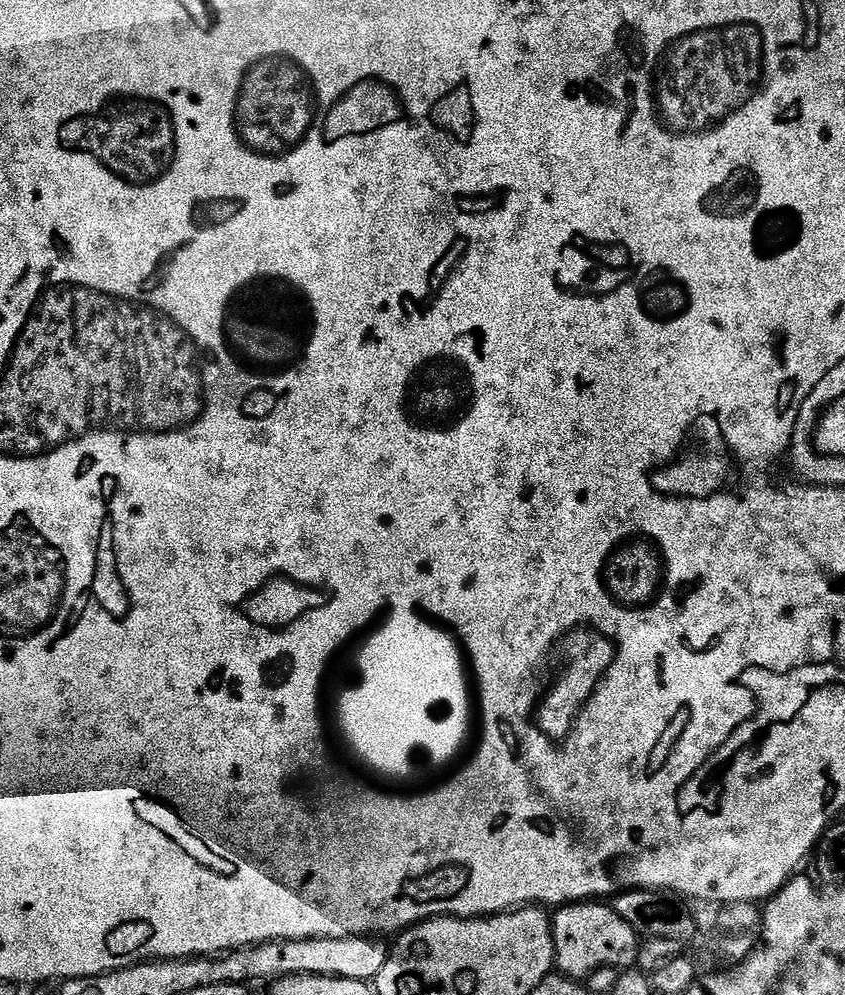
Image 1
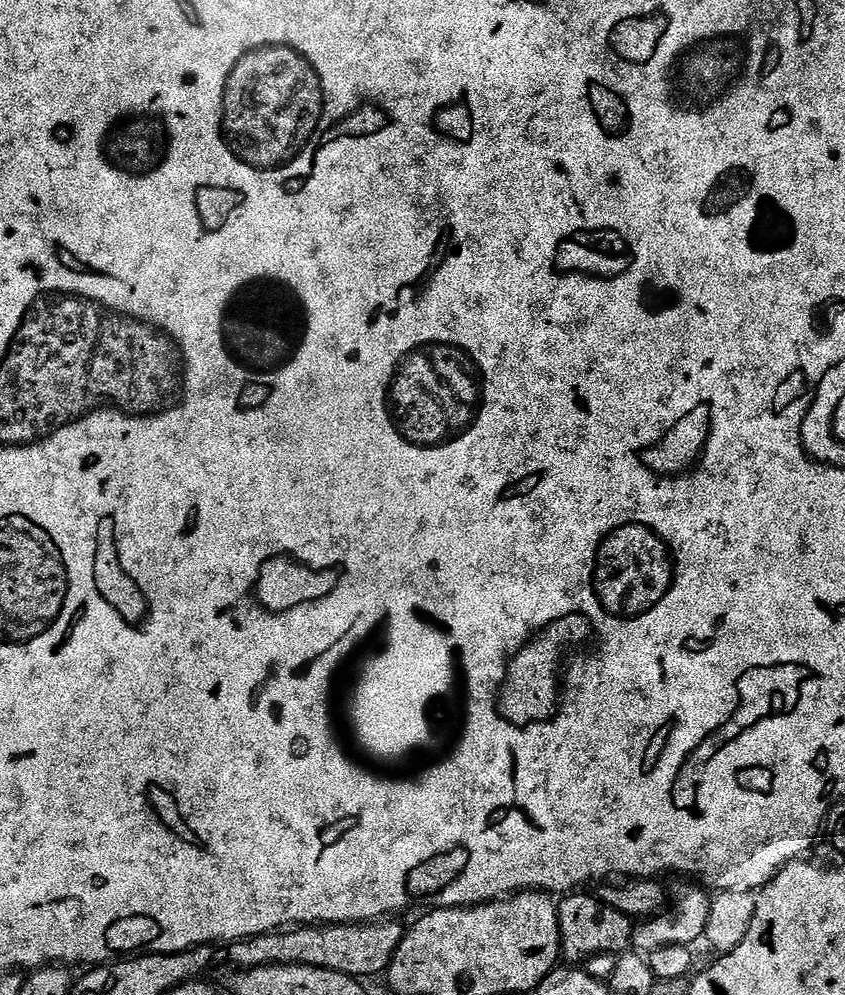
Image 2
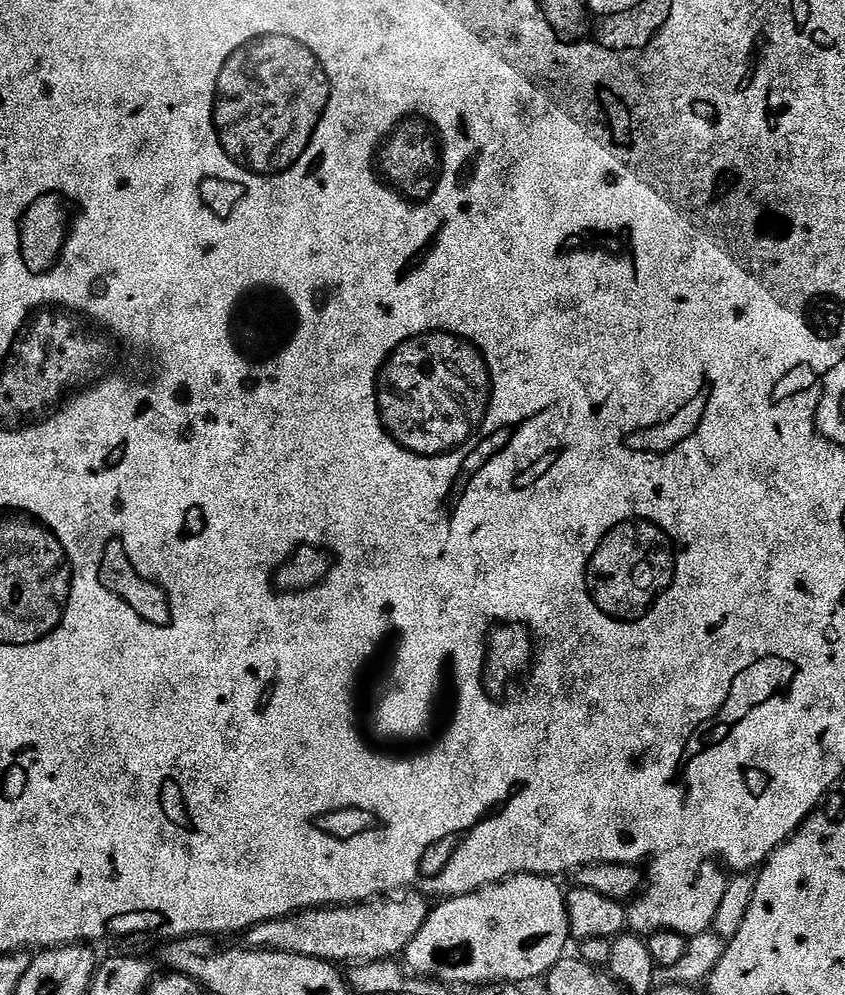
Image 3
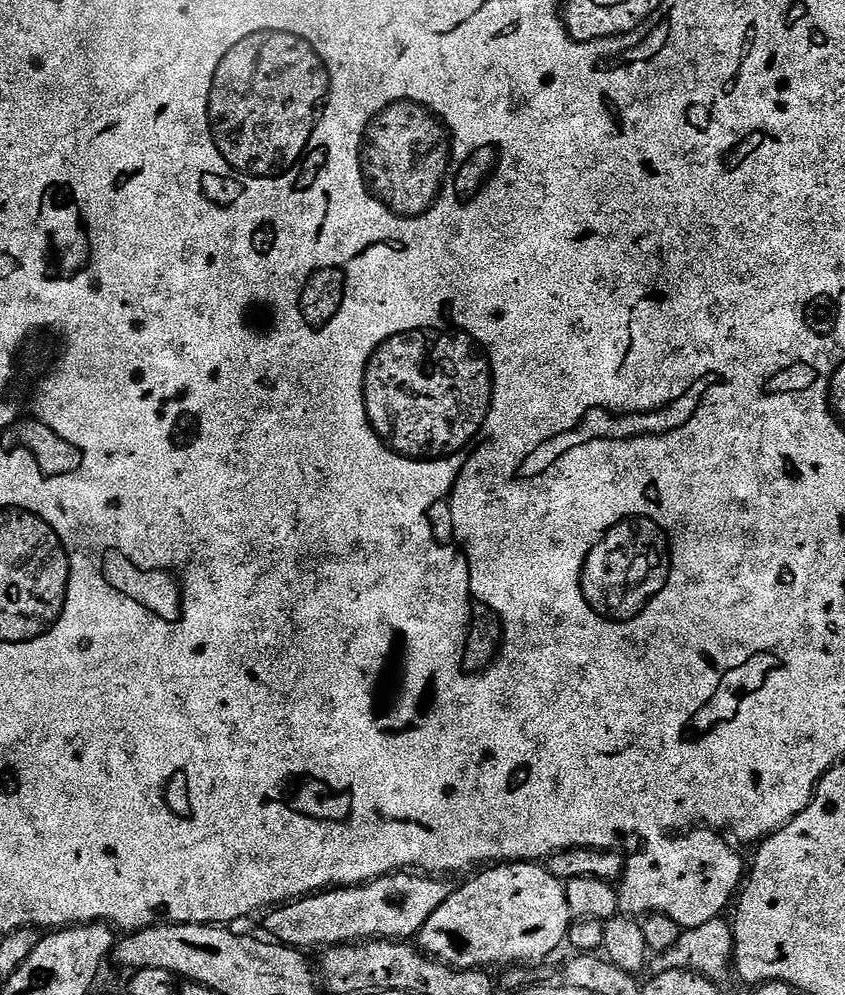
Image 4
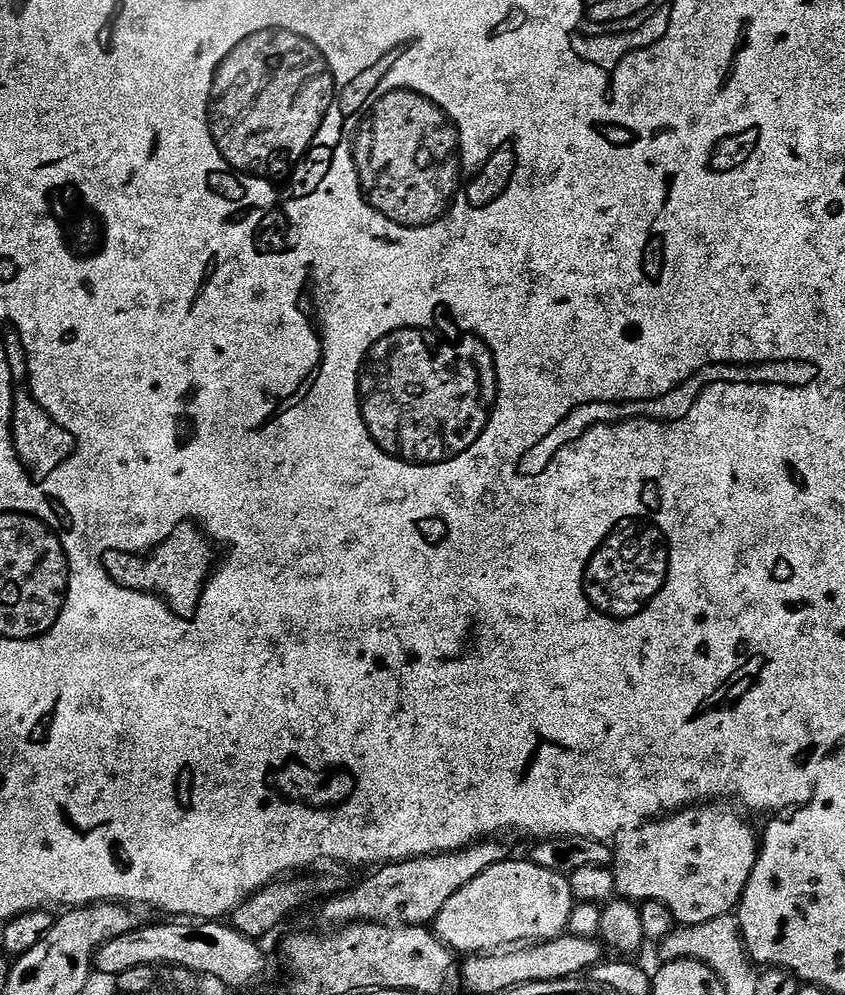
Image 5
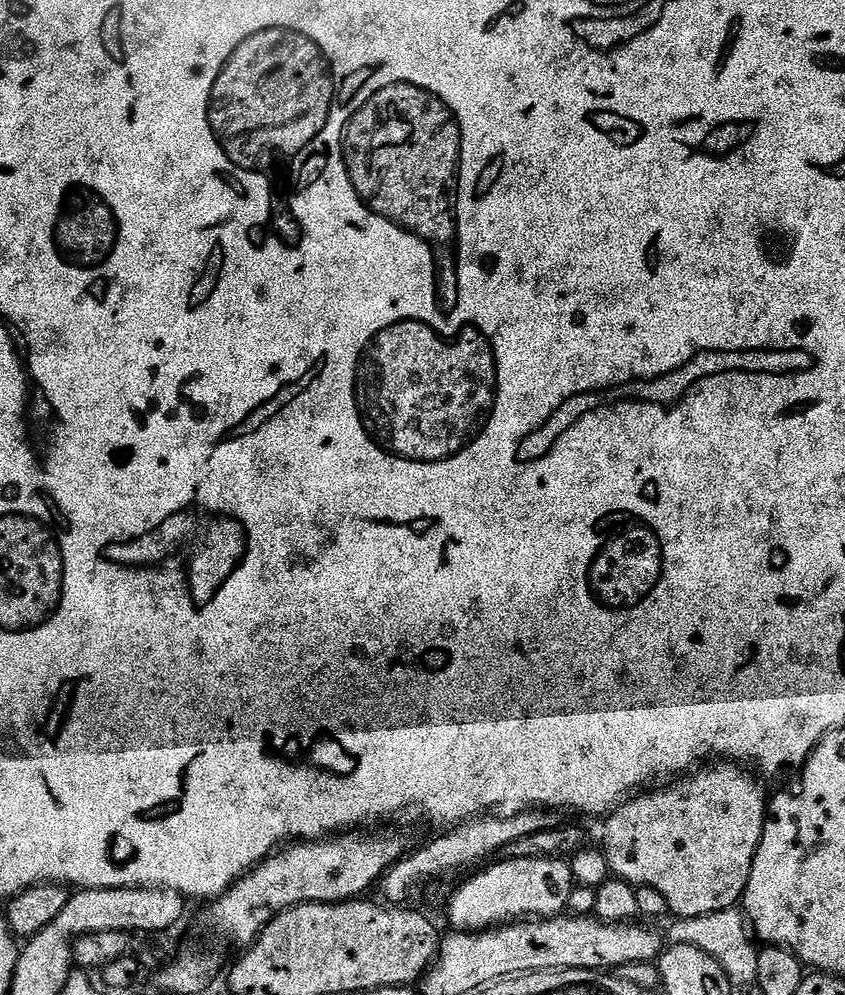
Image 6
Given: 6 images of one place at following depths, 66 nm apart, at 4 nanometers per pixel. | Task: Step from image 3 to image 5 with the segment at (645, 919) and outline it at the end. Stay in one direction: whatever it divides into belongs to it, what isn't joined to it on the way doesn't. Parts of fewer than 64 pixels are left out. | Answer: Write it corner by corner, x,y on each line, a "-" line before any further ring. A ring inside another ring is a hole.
712,802
707,806
681,808
667,818
657,818
623,833
614,844
617,893
628,901
661,903
673,912
680,926
710,922
710,918
735,913
756,865
758,836
728,804
731,803

